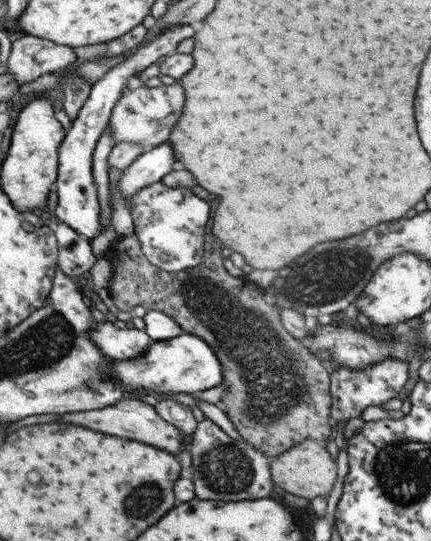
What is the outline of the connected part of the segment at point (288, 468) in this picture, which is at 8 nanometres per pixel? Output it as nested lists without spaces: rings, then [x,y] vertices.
[[[308,439],[277,457],[276,461],[271,461],[271,475],[275,484],[284,492],[304,498],[312,504],[315,498],[326,499],[334,490],[338,480],[338,464],[323,443]]]

